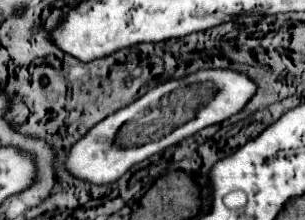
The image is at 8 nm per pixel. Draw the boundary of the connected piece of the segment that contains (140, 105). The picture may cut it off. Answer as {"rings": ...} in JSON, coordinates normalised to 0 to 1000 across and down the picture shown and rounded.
{"rings":[[[672,314],[587,368],[528,377],[482,414],[462,450],[298,577],[226,677],[207,759],[266,823],[357,841],[456,732],[580,659],[593,632],[639,614],[666,577],[725,559],[784,514],[830,432],[836,377],[810,341],[751,314]]]}

